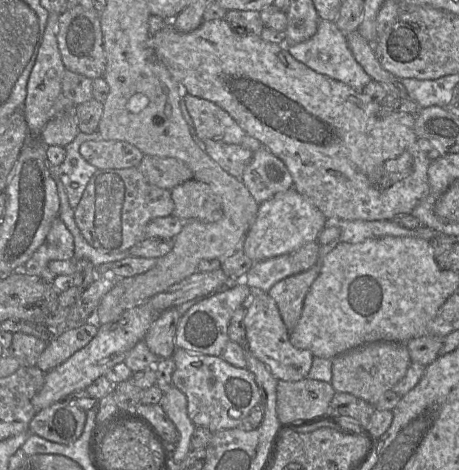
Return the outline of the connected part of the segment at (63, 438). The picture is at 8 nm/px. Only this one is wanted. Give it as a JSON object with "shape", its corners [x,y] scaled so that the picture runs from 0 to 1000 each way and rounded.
{"shape":[[[144,849],[78,877],[61,919],[118,943],[153,947],[172,934],[185,902],[187,879]]]}

